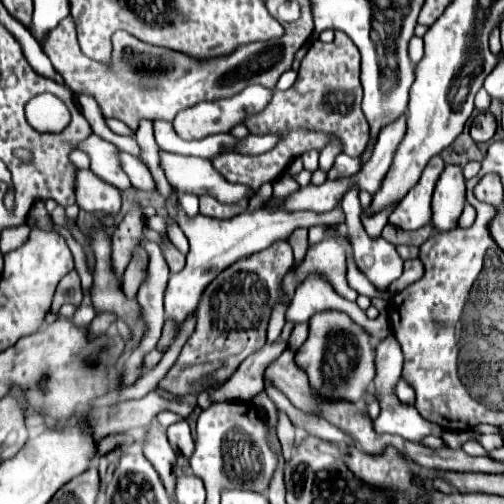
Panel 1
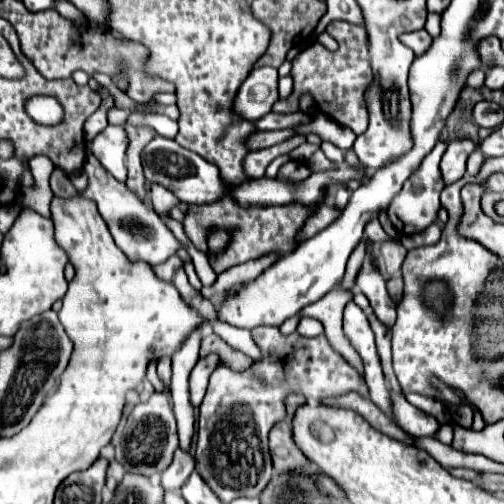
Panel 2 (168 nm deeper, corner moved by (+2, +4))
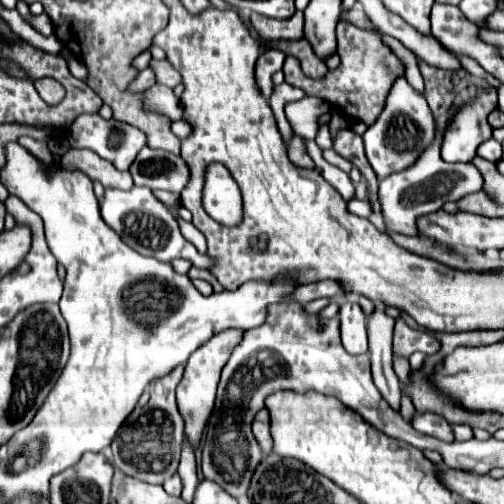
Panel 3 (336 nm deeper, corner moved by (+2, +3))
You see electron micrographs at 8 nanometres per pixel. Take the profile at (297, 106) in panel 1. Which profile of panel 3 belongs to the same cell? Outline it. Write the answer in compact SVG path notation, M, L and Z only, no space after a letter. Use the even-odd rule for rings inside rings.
M339 21L337 25L337 41L339 41L339 57L341 65L335 71L329 71L327 77L315 81L303 75L299 61L295 57L287 57L283 71L285 71L285 81L293 87L303 89L307 95L321 97L335 107L347 117L353 117L357 121L363 121L367 125L373 125L377 117L381 115L381 109L385 107L385 97L389 95L389 89L393 87L393 81L397 77L403 77L405 65L401 65L401 59L381 41L381 37L373 31L363 31L351 25L349 21Z

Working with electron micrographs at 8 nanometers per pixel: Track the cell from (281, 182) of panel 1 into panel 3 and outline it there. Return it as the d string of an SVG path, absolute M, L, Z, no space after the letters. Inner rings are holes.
M293 135L291 137L291 143L289 143L289 159L297 165L297 167L305 167L305 169L313 169L313 159L307 155L307 149L305 149L305 141L303 137L299 135Z

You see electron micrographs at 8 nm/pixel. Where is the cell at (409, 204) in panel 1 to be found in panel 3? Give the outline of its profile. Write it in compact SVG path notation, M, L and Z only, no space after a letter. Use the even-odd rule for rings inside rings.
M469 85L463 93L457 95L455 103L451 105L451 109L445 115L445 121L439 123L439 131L437 131L433 145L423 151L423 155L415 161L415 165L411 165L409 169L401 171L401 173L393 173L379 183L377 195L379 195L379 203L381 203L383 221L385 221L385 227L389 233L395 231L395 233L403 233L403 235L419 235L417 225L415 225L417 217L427 215L427 213L435 213L447 201L459 201L461 197L465 197L469 193L477 193L483 189L481 173L475 169L473 163L445 163L439 155L443 129L449 121L449 115L455 111L455 107L461 107L459 105L461 101L465 101L467 97L473 97L473 91L475 91L475 85Z

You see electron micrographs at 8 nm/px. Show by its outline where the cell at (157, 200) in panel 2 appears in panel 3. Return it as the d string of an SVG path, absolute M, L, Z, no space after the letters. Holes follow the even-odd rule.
M177 217L177 219L179 219L179 223L181 223L181 233L183 233L183 237L185 237L187 241L191 241L191 243L197 247L197 251L199 251L201 255L205 255L205 249L207 249L207 245L205 245L205 237L203 237L191 223L183 221L181 217Z

